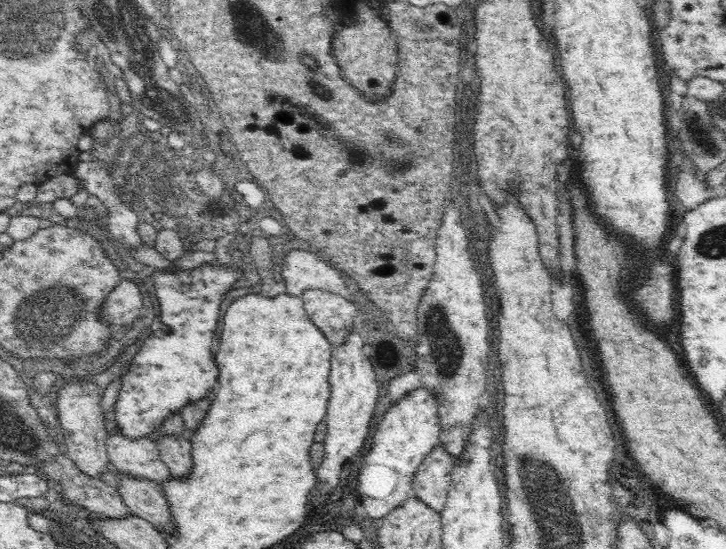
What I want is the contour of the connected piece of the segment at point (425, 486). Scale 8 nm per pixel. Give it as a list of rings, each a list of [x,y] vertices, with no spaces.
[[[436,445],[417,468],[413,478],[413,496],[424,501],[428,507],[441,514],[451,485],[454,468],[453,456],[446,452],[444,445]]]

